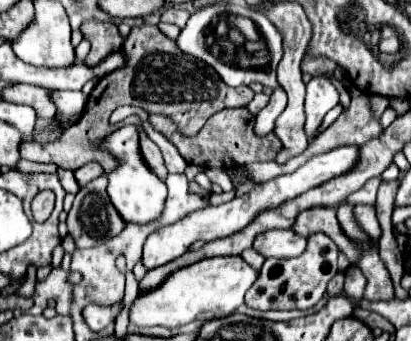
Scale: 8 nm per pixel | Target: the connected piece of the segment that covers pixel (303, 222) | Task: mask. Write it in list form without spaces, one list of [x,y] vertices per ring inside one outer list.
[[[312,207],[302,211],[296,217],[296,223],[292,227],[298,235],[314,235],[318,231],[330,235],[334,243],[340,247],[340,251],[348,251],[350,243],[346,243],[346,235],[342,233],[338,219],[336,219],[336,207]]]

